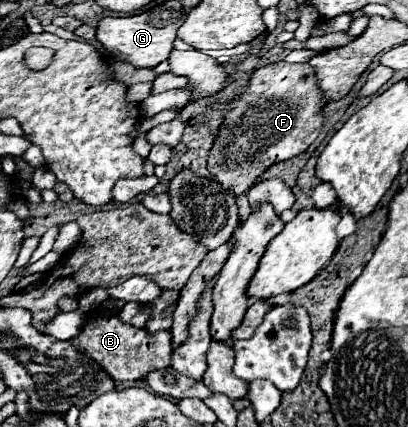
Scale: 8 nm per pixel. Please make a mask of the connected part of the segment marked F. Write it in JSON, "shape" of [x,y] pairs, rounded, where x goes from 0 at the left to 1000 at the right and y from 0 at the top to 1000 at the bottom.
{"shape":[[[681,143],[632,157],[613,176],[603,199],[578,218],[578,227],[549,255],[549,283],[515,349],[505,396],[515,400],[525,424],[534,424],[554,447],[569,447],[574,457],[603,452],[613,438],[627,433],[632,415],[647,400],[657,400],[657,391],[745,358],[770,335],[794,283],[789,255],[794,255],[794,222],[775,199],[770,157],[760,148]]]}

